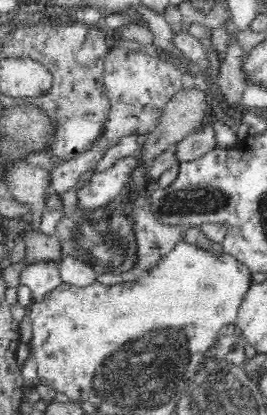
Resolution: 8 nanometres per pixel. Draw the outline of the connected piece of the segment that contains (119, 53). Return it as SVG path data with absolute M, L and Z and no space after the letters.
M117 37L115 44L111 44L111 50L103 65L104 85L110 102L104 131L90 150L81 152L70 161L62 161L51 170L53 178L50 181L54 181L54 186L50 190L63 193L72 189L84 172L94 169L106 152L126 136L143 136L144 140L148 140L148 134L158 126L163 108L181 89L182 74L182 68L174 60L154 57L152 53L139 49L134 44L122 42Z

